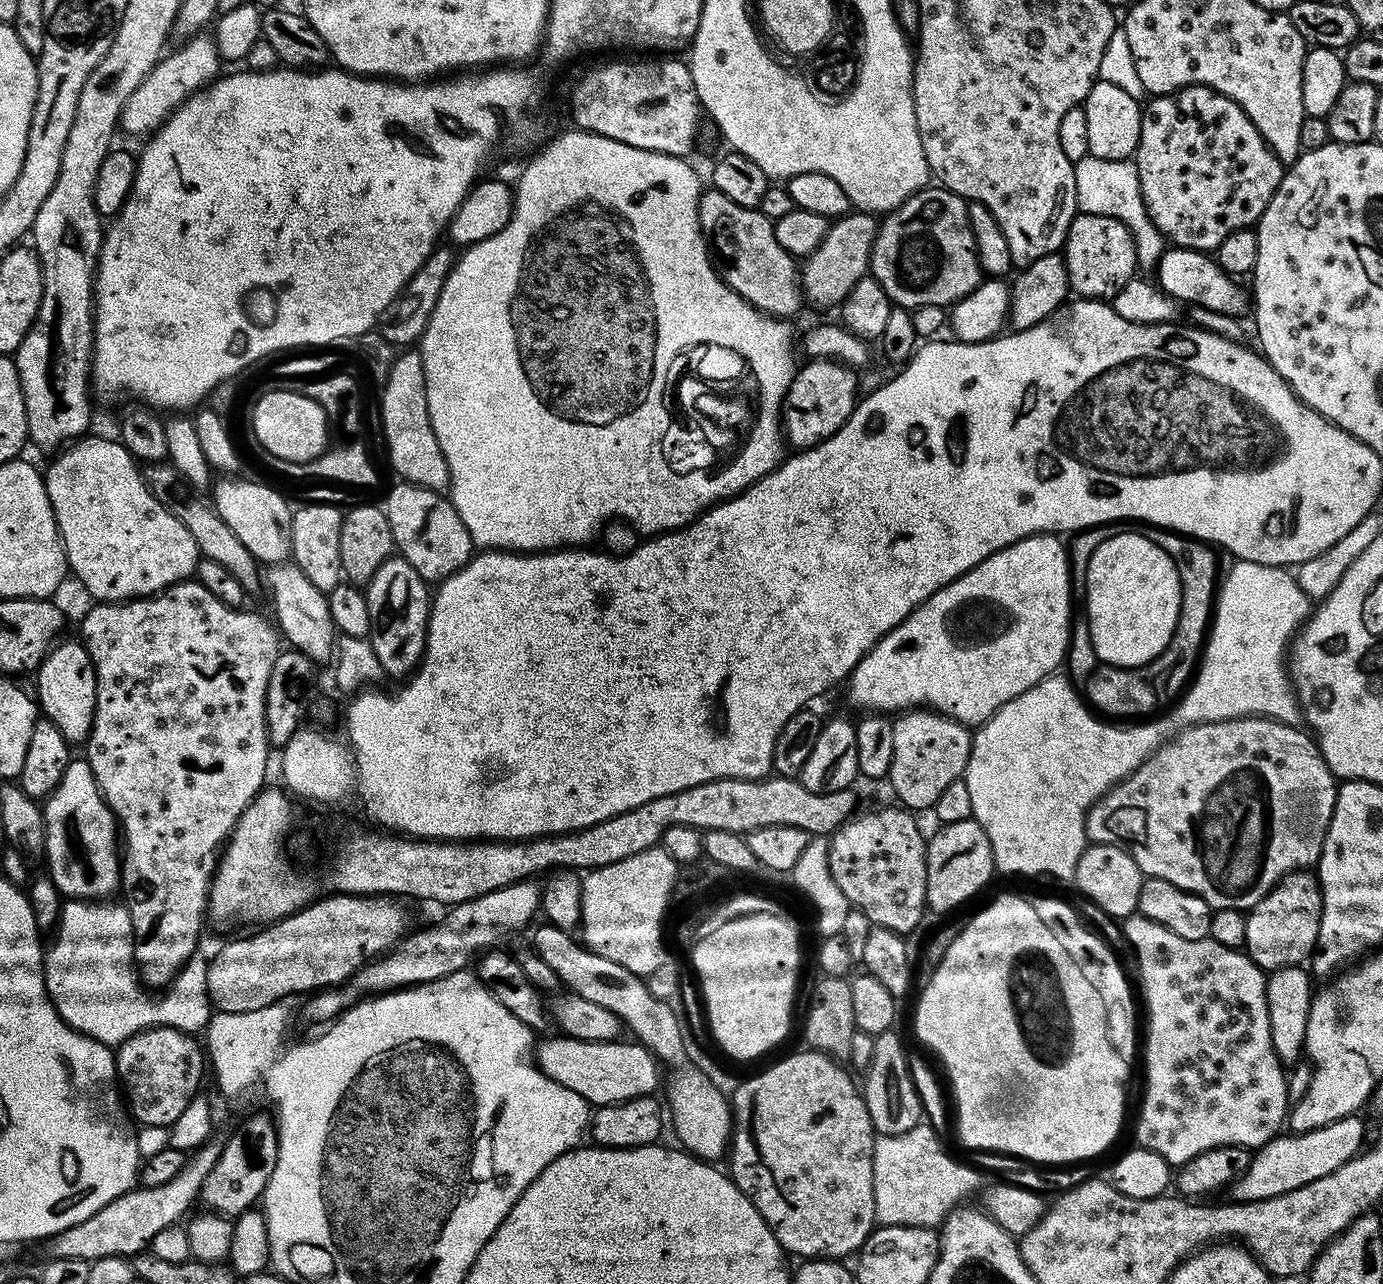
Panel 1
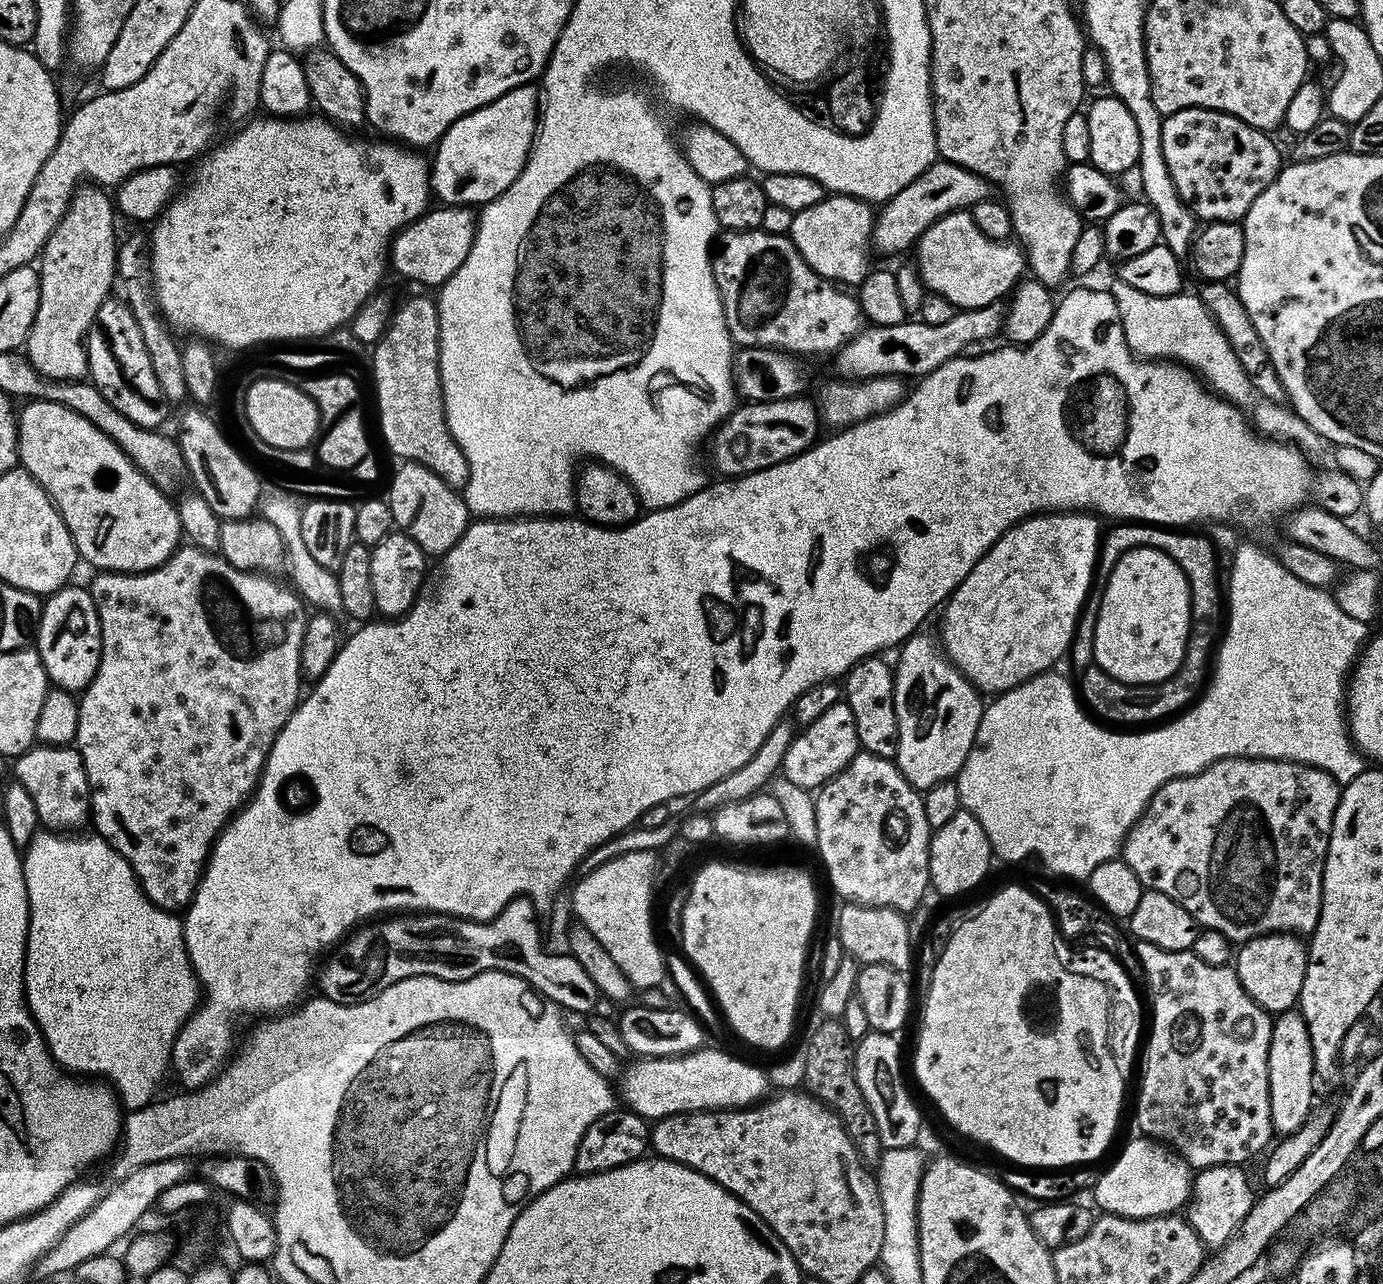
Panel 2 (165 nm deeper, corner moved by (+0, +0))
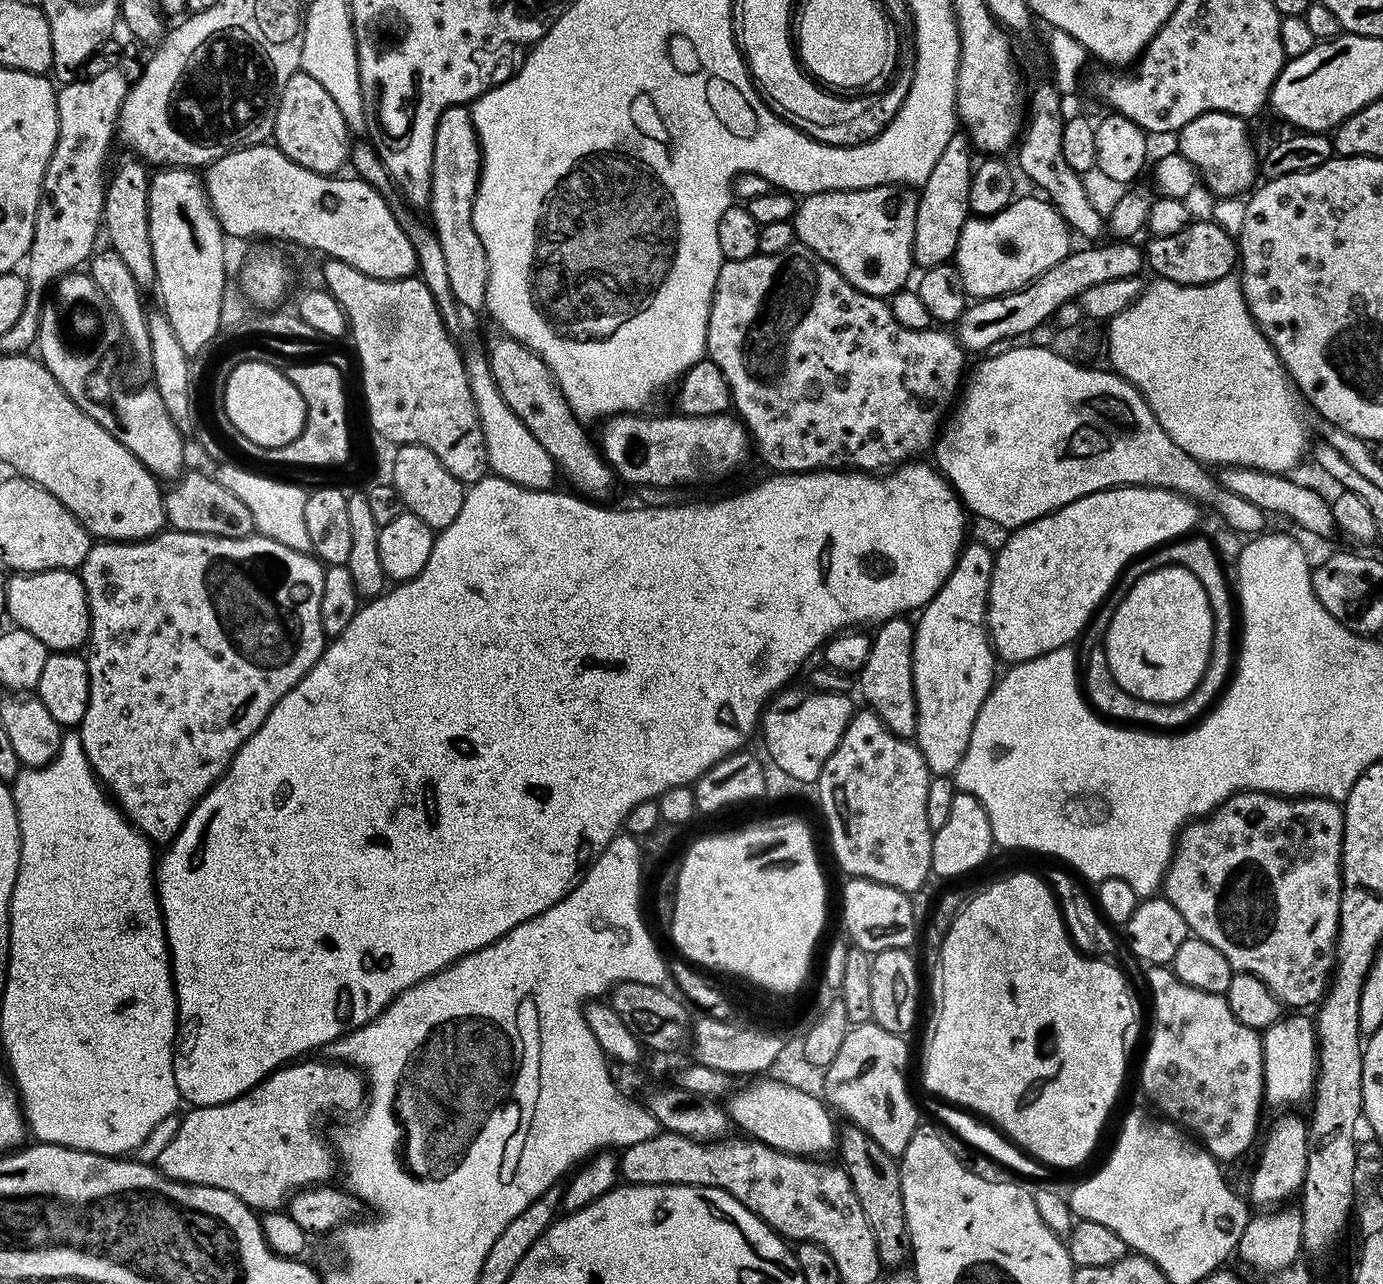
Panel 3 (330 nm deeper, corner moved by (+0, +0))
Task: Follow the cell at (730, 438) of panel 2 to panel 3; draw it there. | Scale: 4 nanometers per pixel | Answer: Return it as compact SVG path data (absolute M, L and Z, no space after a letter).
M622 412L619 416L609 416L603 421L604 429L598 435L598 447L604 454L604 461L611 466L613 472L621 481L628 484L649 484L652 488L672 488L675 484L700 484L703 480L720 480L723 476L728 476L739 464L744 464L748 460L748 448L750 452L750 433L745 427L743 420L732 414L721 414L719 416L648 416L652 414L641 414L638 412Z

